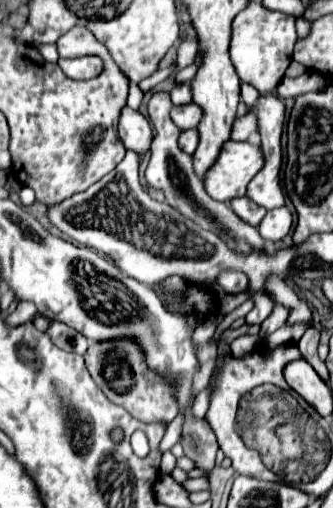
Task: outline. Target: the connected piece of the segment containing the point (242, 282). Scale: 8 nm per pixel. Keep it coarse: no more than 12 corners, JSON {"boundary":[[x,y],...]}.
{"boundary":[[221,273],[217,283],[231,295],[249,291],[243,273]]}

